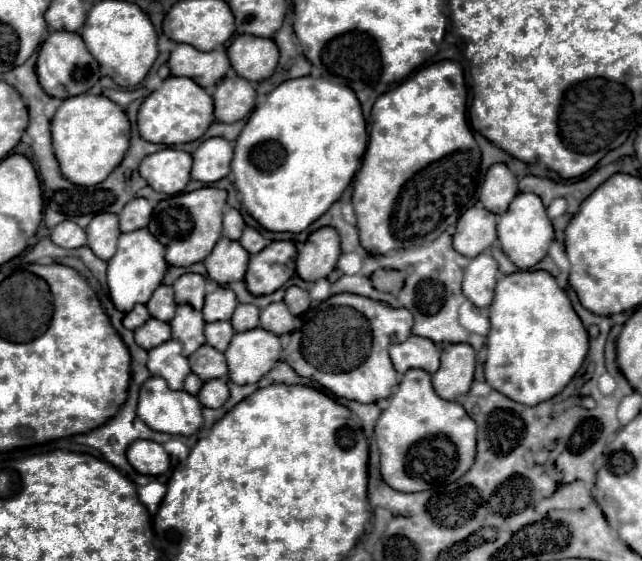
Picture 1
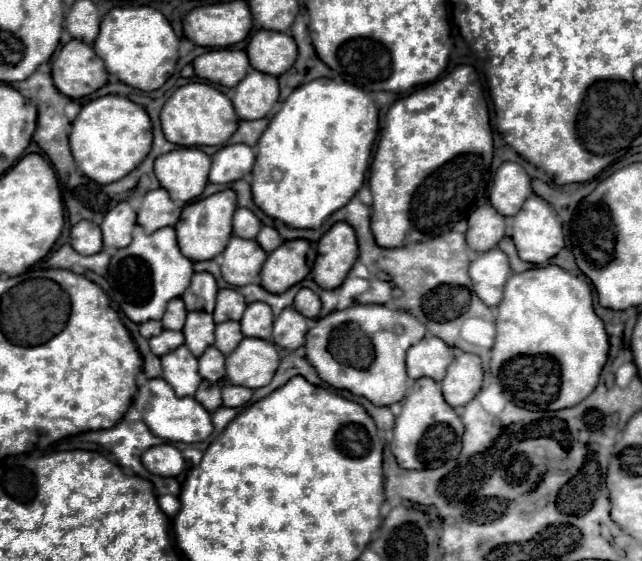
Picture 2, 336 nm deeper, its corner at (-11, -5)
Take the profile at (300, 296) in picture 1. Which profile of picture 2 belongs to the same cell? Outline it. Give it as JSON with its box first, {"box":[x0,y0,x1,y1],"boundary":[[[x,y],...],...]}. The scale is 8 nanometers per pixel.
{"box":[294,288,322,318],"boundary":[[[302,288],[294,298],[294,308],[306,318],[316,318],[320,312],[320,306],[322,306],[320,298],[310,288]]]}

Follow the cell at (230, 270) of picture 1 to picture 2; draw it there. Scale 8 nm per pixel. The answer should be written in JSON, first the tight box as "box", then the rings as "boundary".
{"box":[222,236,266,286],"boundary":[[[232,236],[226,250],[222,252],[222,278],[232,286],[246,286],[256,280],[266,260],[266,252],[256,240],[244,240]]]}

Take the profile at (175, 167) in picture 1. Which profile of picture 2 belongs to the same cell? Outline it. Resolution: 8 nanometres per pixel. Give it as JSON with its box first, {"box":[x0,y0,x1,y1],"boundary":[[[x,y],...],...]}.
{"box":[154,148,210,204],"boundary":[[[178,148],[158,156],[154,172],[170,198],[186,204],[204,192],[208,184],[210,156],[200,148]]]}

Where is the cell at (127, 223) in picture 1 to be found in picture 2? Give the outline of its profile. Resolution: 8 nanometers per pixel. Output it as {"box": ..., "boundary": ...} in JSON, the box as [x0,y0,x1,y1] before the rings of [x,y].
{"box":[138,188,182,232],"boundary":[[[156,188],[144,196],[142,208],[138,210],[138,224],[146,232],[154,232],[156,228],[174,226],[180,218],[182,206],[172,202],[164,188]]]}

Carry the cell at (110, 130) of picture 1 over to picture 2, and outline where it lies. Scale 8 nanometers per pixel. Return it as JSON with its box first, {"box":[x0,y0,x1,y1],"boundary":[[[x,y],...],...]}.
{"box":[70,96,152,184],"boundary":[[[122,96],[90,100],[72,122],[70,148],[78,168],[98,184],[112,184],[132,172],[152,148],[152,122],[148,112]]]}

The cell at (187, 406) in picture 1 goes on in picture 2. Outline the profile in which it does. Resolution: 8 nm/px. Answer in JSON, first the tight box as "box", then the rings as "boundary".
{"box":[134,378,212,442],"boundary":[[[152,378],[146,380],[144,386],[138,388],[138,394],[134,398],[134,406],[142,412],[142,420],[150,428],[154,436],[160,436],[170,442],[202,442],[212,434],[212,422],[208,410],[192,396],[178,398],[172,390],[172,386],[164,378]]]}

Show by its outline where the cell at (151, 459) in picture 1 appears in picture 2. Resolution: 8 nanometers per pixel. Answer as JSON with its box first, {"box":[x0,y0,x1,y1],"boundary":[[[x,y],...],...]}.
{"box":[142,444,184,476],"boundary":[[[160,444],[156,448],[148,448],[142,456],[144,466],[158,476],[178,476],[184,470],[184,458],[178,448],[172,444]]]}

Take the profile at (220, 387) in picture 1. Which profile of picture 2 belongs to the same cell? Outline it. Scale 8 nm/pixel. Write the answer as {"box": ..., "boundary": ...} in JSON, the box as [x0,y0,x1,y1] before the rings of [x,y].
{"box":[222,384,252,408],"boundary":[[[224,384],[224,388],[222,388],[224,406],[238,408],[238,406],[244,406],[250,398],[252,398],[252,390],[250,390],[250,388],[234,386],[234,384]]]}

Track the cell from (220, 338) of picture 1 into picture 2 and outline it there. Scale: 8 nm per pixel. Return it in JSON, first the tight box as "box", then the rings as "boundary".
{"box":[214,322,242,354],"boundary":[[[222,322],[216,326],[216,342],[214,346],[222,352],[222,354],[228,354],[232,352],[232,348],[236,348],[242,340],[242,332],[240,332],[240,324],[238,322]]]}

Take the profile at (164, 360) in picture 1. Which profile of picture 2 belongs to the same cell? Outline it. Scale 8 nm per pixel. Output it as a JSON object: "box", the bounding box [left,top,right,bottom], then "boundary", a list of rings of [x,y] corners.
{"box":[162,344,202,396],"boundary":[[[184,344],[162,356],[162,370],[162,378],[172,384],[176,396],[194,396],[198,384],[202,382],[198,374],[198,360]]]}

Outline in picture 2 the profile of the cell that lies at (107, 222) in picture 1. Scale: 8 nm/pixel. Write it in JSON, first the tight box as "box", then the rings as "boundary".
{"box":[100,202,136,248],"boundary":[[[120,202],[116,208],[112,208],[104,222],[100,224],[104,244],[114,248],[124,248],[132,240],[132,228],[136,224],[136,212],[128,202]]]}

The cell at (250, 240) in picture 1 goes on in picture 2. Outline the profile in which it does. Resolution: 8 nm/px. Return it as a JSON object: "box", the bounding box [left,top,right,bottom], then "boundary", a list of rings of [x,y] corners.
{"box":[256,226,284,252],"boundary":[[[264,226],[260,232],[258,232],[258,236],[256,236],[256,242],[264,248],[264,252],[272,252],[272,250],[276,250],[284,240],[282,240],[282,236],[274,230],[274,228],[270,228],[270,226]]]}

